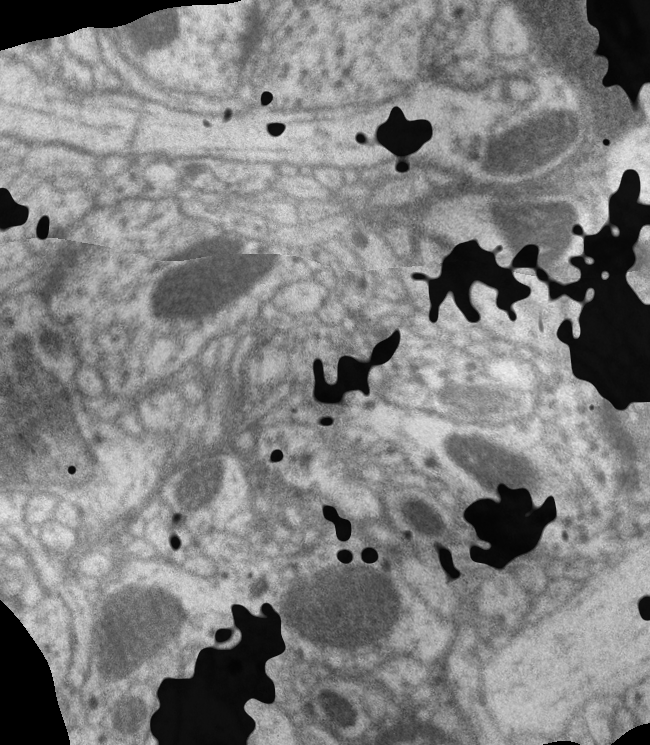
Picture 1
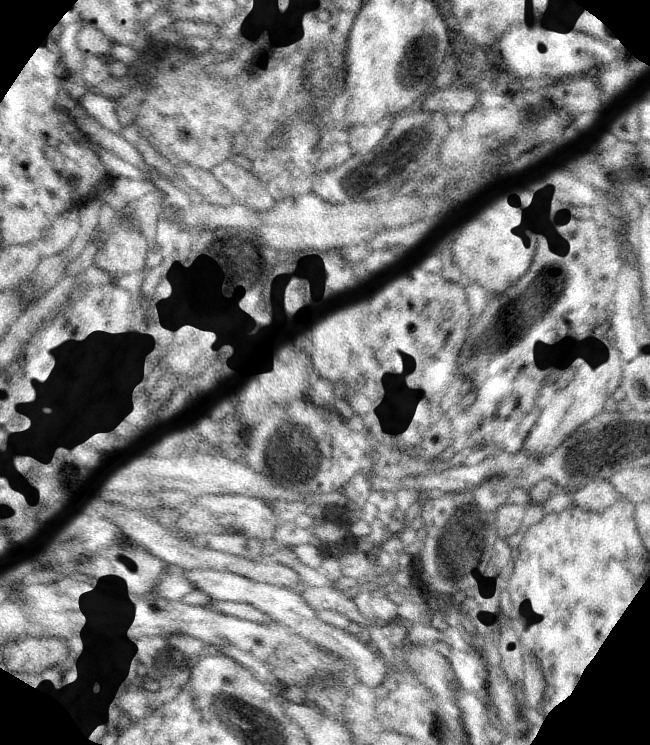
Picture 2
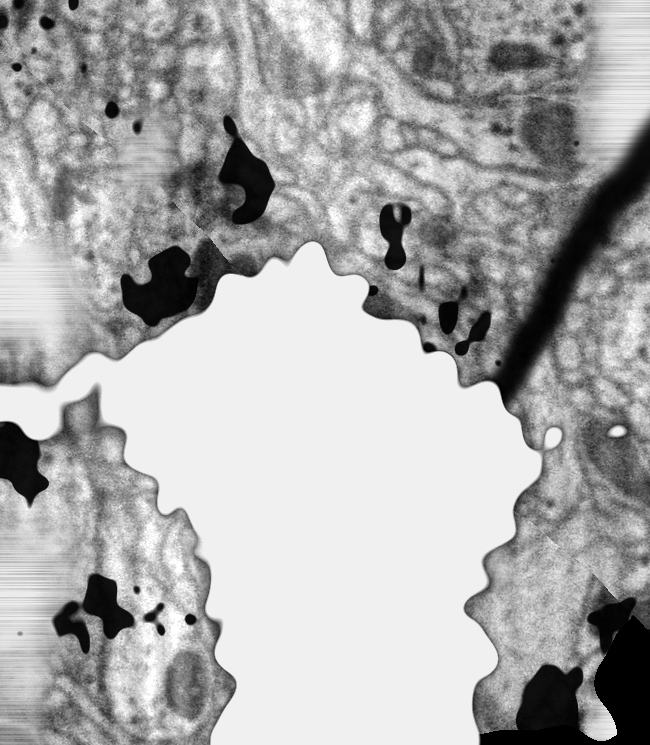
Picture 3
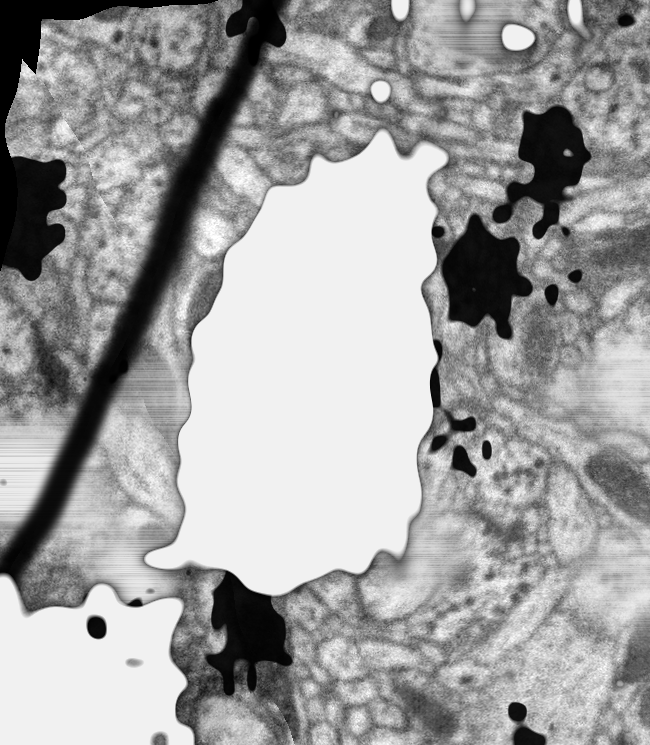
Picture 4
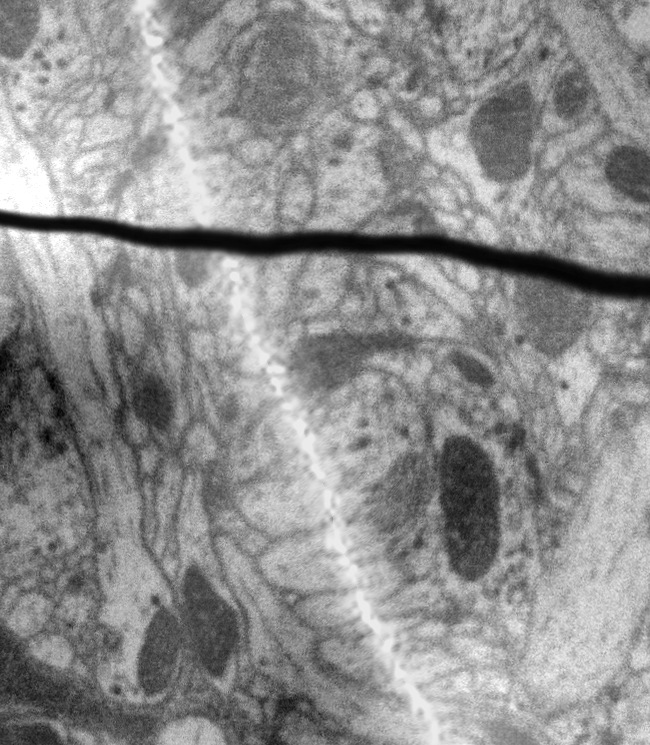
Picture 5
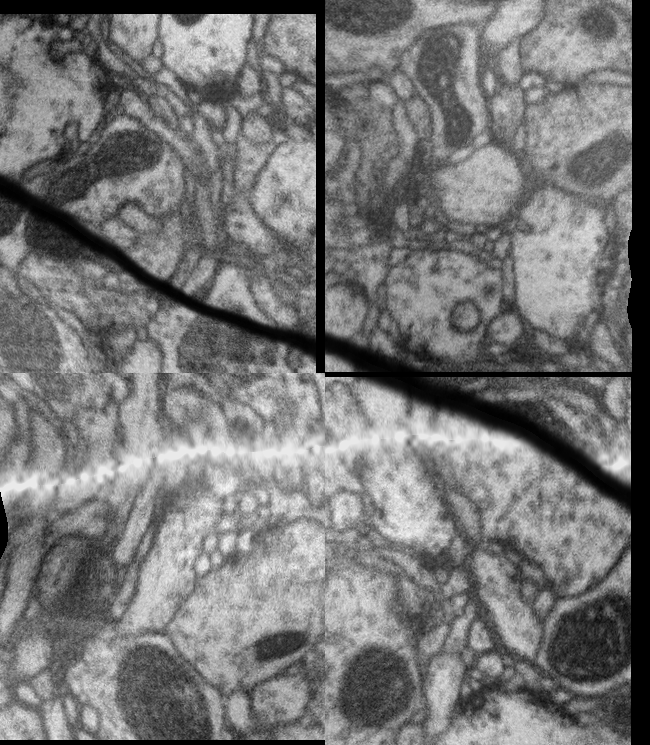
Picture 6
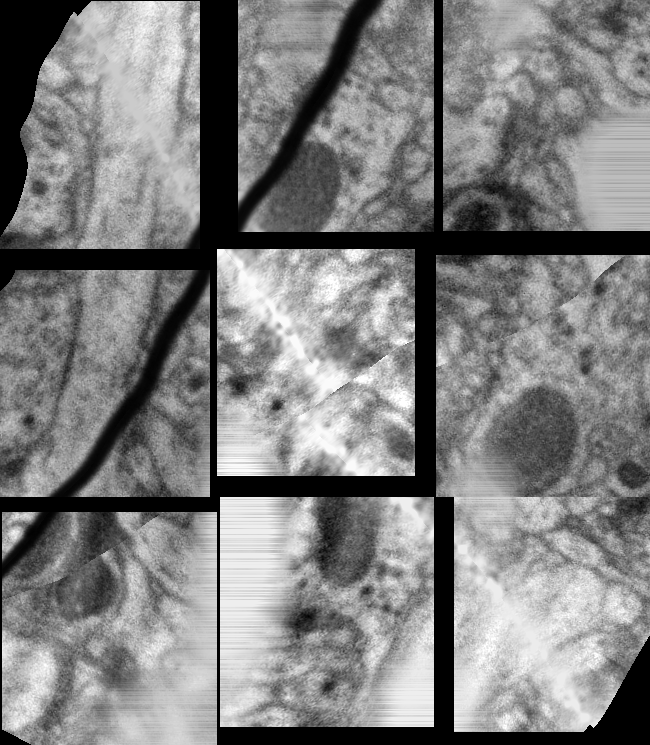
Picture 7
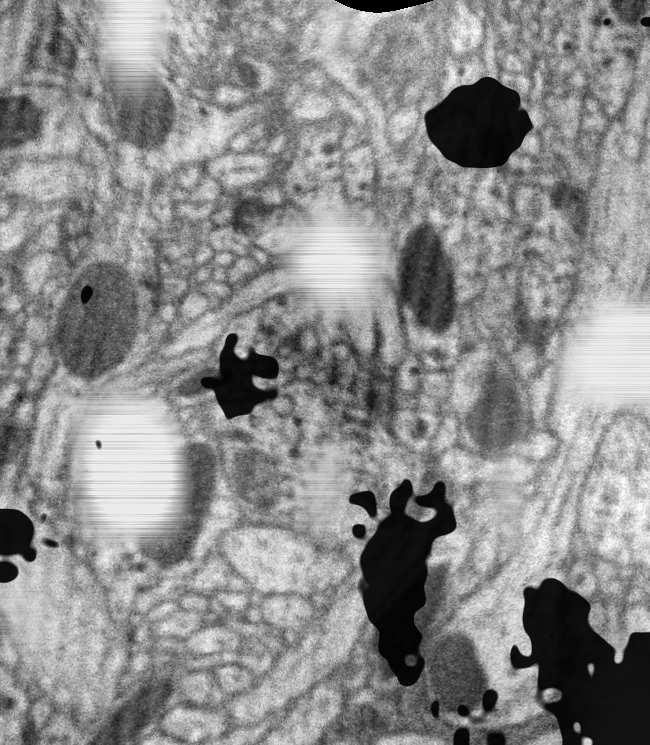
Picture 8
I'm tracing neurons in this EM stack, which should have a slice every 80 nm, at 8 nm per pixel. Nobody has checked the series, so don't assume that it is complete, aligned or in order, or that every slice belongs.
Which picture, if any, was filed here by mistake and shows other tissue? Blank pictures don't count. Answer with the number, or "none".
6

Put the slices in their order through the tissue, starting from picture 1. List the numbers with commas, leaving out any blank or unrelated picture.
1, 7, 5, 8, 3, 2, 4

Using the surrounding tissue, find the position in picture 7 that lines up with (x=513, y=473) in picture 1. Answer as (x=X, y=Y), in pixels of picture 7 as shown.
(x=345, y=505)

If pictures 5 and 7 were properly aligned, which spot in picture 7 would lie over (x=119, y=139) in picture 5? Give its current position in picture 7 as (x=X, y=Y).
(x=313, y=56)

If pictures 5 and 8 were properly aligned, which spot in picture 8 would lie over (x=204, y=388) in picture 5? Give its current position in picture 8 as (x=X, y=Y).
(x=439, y=416)

